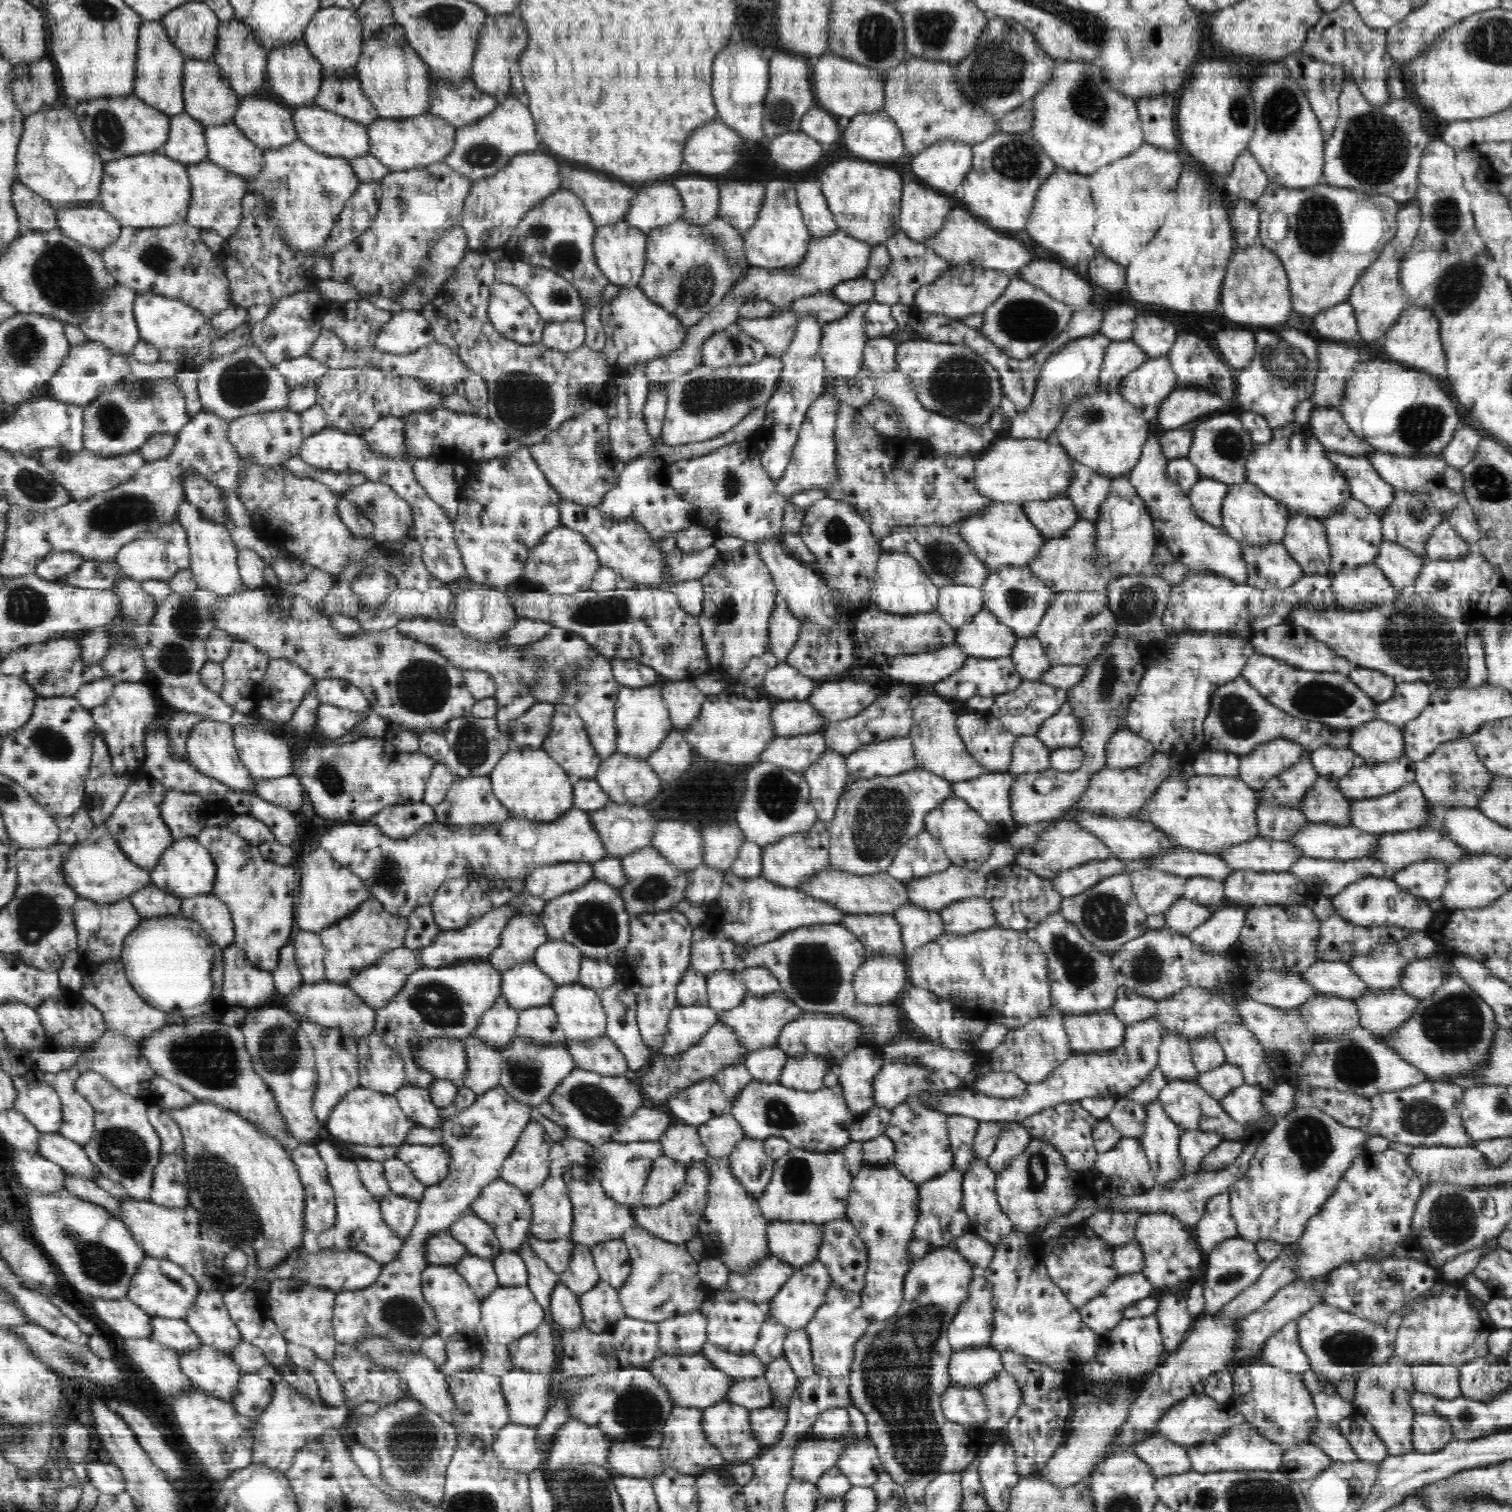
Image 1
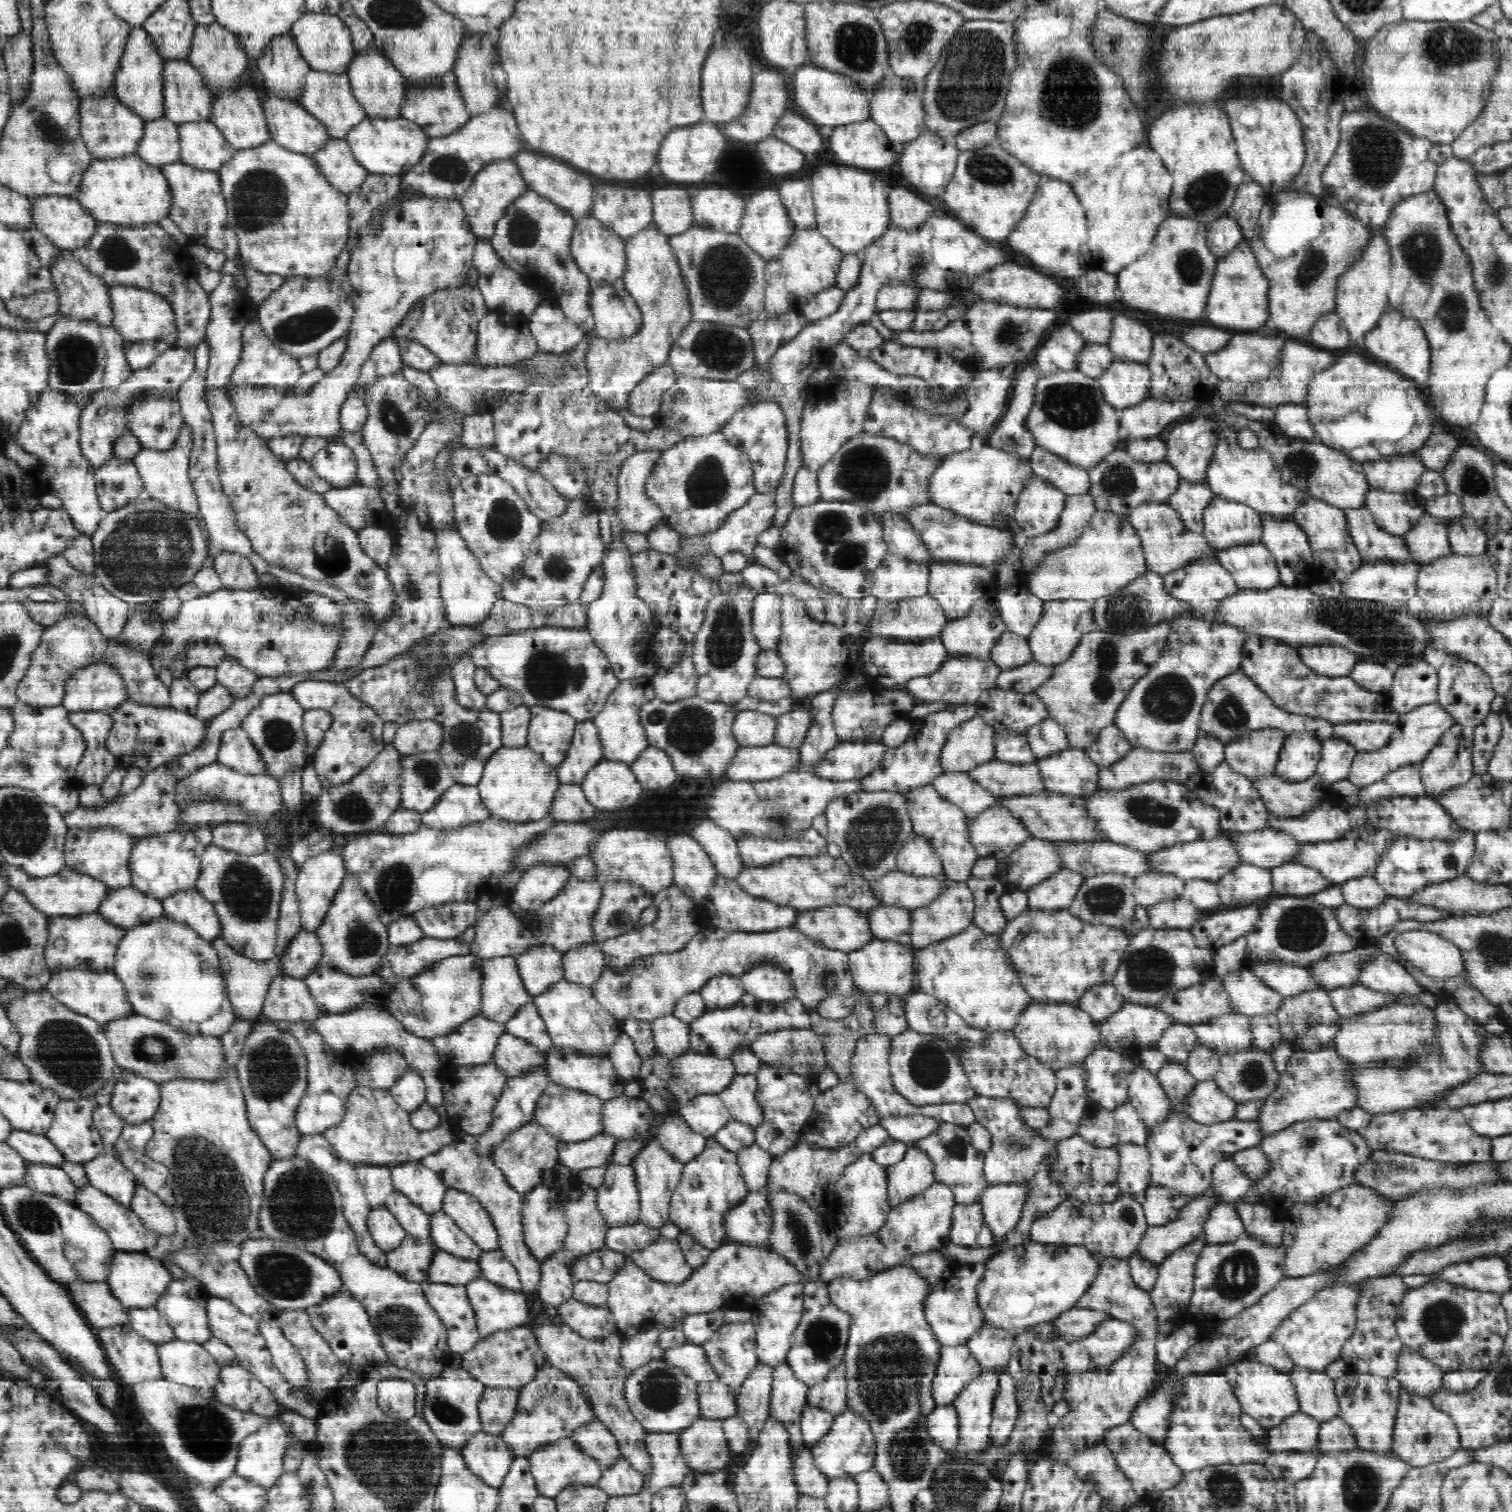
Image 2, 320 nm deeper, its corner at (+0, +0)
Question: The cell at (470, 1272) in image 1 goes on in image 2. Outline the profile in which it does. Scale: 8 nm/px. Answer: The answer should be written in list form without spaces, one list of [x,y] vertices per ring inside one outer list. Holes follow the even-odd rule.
[[[436,1247],[425,1282],[466,1286],[482,1276],[478,1262],[464,1260]]]

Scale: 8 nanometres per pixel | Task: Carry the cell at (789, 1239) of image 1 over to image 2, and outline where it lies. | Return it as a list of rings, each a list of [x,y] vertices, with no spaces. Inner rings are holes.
[[[749,1192],[734,1208],[724,1215],[724,1232],[729,1242],[736,1242],[752,1247],[770,1246],[771,1210],[767,1201],[767,1192]]]

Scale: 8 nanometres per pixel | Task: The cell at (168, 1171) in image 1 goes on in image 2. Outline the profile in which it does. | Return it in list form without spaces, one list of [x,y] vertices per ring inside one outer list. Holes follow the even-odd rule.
[[[138,1185],[129,1207],[140,1217],[145,1227],[160,1236],[168,1236],[176,1230],[173,1209],[168,1208],[153,1192]]]

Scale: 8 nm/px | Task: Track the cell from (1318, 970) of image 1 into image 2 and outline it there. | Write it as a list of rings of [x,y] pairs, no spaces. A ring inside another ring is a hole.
[[[1253,961],[1250,968],[1266,986],[1273,988],[1284,999],[1321,988],[1307,967],[1280,961]]]

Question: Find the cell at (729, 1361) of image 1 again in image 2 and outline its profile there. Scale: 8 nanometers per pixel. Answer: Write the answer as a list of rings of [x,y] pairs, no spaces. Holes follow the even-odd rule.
[[[686,1342],[682,1346],[666,1349],[662,1359],[670,1366],[679,1368],[686,1376],[698,1383],[718,1381],[718,1374],[710,1366],[699,1344]]]

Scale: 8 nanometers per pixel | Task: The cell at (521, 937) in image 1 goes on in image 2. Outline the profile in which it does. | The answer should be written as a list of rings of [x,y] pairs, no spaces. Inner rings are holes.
[[[502,903],[498,906],[492,906],[486,912],[479,911],[473,929],[475,930],[475,937],[469,946],[470,953],[482,960],[503,956],[516,958],[519,954],[536,945],[533,932],[526,927],[523,919],[516,918],[514,912]]]

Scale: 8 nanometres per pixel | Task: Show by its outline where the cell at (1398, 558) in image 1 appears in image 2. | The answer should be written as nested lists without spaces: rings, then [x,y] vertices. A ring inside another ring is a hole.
[[[1365,506],[1344,511],[1349,535],[1364,562],[1414,562],[1403,537],[1381,529]]]

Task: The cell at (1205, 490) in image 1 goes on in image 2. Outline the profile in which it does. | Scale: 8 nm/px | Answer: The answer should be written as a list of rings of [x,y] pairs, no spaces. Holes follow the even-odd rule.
[[[1182,479],[1167,503],[1180,515],[1185,528],[1202,533],[1203,514],[1214,497],[1215,494],[1205,482],[1193,483]]]

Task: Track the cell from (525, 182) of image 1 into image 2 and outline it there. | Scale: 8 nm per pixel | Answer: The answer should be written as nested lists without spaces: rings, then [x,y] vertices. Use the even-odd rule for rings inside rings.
[[[511,158],[493,161],[478,172],[460,199],[466,221],[478,240],[489,240],[494,234],[498,219],[505,215],[505,210],[526,190],[528,190],[527,184],[517,164]]]

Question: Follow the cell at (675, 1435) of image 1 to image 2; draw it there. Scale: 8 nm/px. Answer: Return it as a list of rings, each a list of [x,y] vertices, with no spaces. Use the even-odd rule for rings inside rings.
[[[650,1432],[645,1438],[646,1450],[652,1459],[651,1469],[644,1474],[643,1488],[654,1495],[668,1487],[680,1487],[684,1477],[691,1471],[682,1456],[678,1432]]]

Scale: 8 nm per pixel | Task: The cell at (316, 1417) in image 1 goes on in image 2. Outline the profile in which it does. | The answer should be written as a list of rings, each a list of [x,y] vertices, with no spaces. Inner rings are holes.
[[[270,1418],[256,1432],[250,1433],[240,1443],[238,1460],[235,1466],[235,1474],[248,1480],[253,1480],[256,1484],[269,1489],[276,1484],[279,1476],[282,1476],[283,1462],[286,1460],[285,1454],[288,1443],[294,1440],[290,1433],[290,1425],[284,1423],[280,1418]]]

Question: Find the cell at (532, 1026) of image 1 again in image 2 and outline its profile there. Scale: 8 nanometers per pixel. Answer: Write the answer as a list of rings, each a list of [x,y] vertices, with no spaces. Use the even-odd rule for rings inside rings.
[[[533,1001],[522,1006],[510,1020],[507,1020],[505,1029],[506,1033],[526,1040],[542,1052],[547,1052],[553,1047],[545,1022]]]

